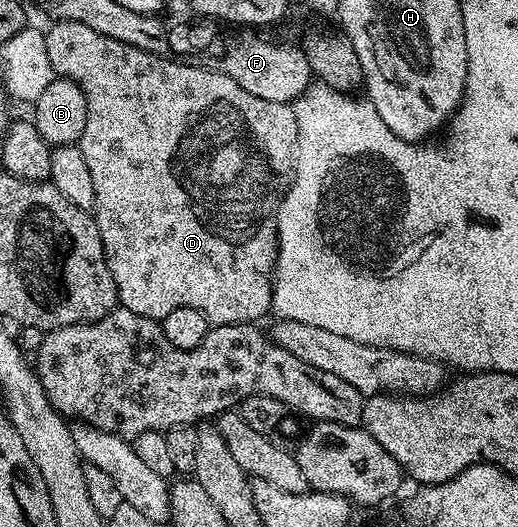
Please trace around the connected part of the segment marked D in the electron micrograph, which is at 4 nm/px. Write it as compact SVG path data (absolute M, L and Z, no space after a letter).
M64 19L49 25L51 27L45 28L44 34L48 61L54 74L80 85L88 105L88 121L84 121L80 146L84 161L88 161L88 173L92 173L92 189L96 189L92 214L100 229L100 241L104 245L112 281L116 281L119 304L132 313L140 313L140 317L155 321L168 317L172 309L200 309L207 321L216 327L237 323L257 324L258 319L266 314L269 316L274 292L274 260L278 257L278 207L286 195L286 188L290 186L294 148L298 145L293 106L264 101L264 97L255 97L253 93L248 93L248 89L240 89L240 85L236 85L236 81L224 73L200 69L169 57L154 55L151 51L124 45L124 41L114 41L112 37L104 37L104 33L96 33L96 29L88 29L88 25L80 25L80 21Z

